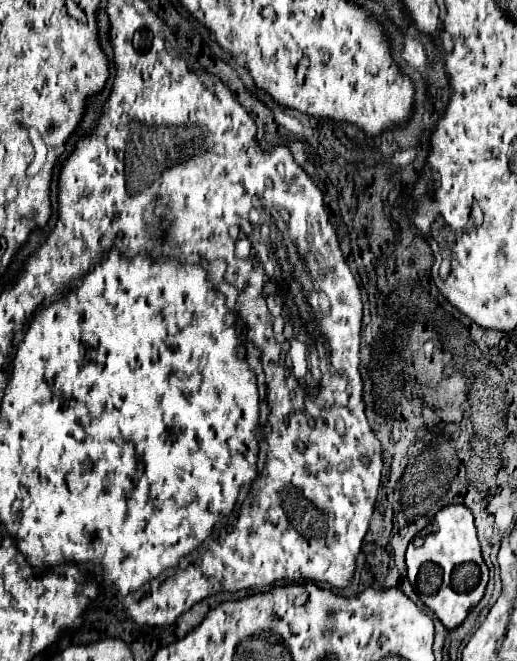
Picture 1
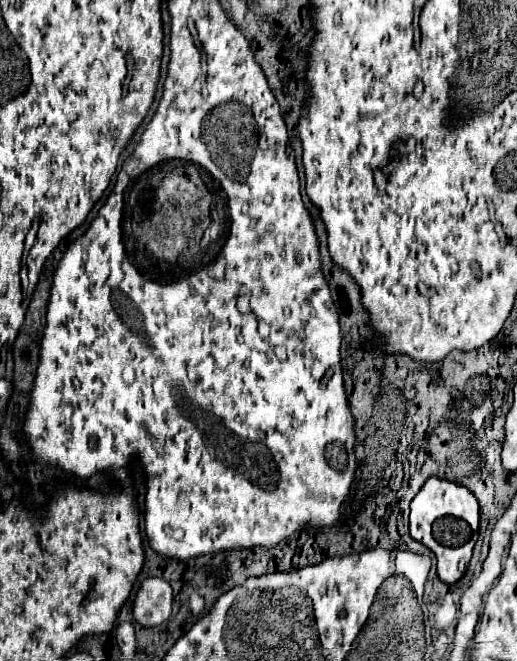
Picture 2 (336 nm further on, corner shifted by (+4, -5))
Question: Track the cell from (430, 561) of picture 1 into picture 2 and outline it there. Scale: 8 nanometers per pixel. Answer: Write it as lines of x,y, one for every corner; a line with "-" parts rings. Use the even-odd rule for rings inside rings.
431,477
411,501
409,527
411,537
435,553
439,579
447,585
457,583
465,575
479,537
479,505
473,493
463,485

